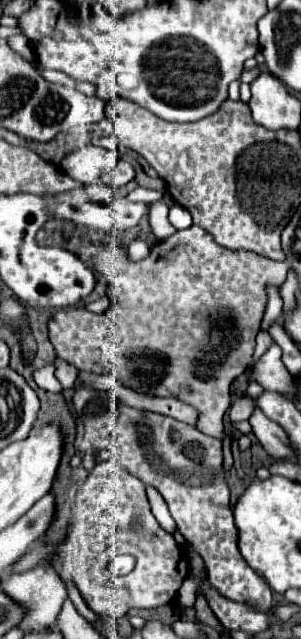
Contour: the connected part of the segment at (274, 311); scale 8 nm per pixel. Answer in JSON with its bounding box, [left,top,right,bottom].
[261,289,283,331]

